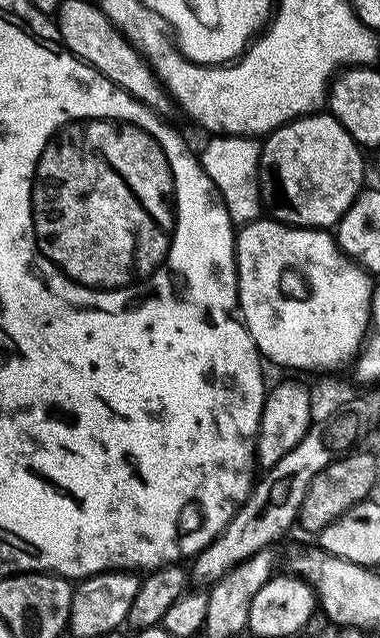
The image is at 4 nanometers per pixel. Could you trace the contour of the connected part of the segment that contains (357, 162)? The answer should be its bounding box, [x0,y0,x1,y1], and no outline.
[261,113,363,229]

